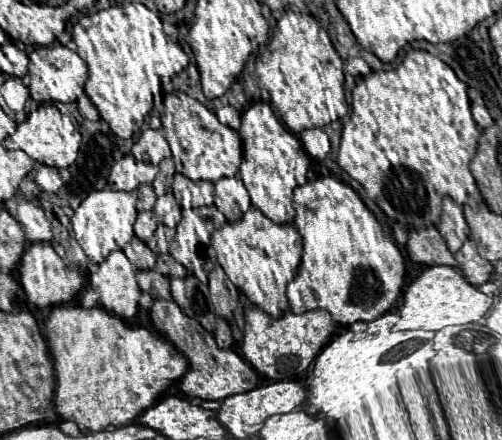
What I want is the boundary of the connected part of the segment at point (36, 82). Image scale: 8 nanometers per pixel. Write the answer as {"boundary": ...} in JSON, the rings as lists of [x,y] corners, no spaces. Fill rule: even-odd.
{"boundary":[[[43,46],[29,56],[29,92],[35,102],[75,102],[87,82],[87,64],[67,46]]]}

